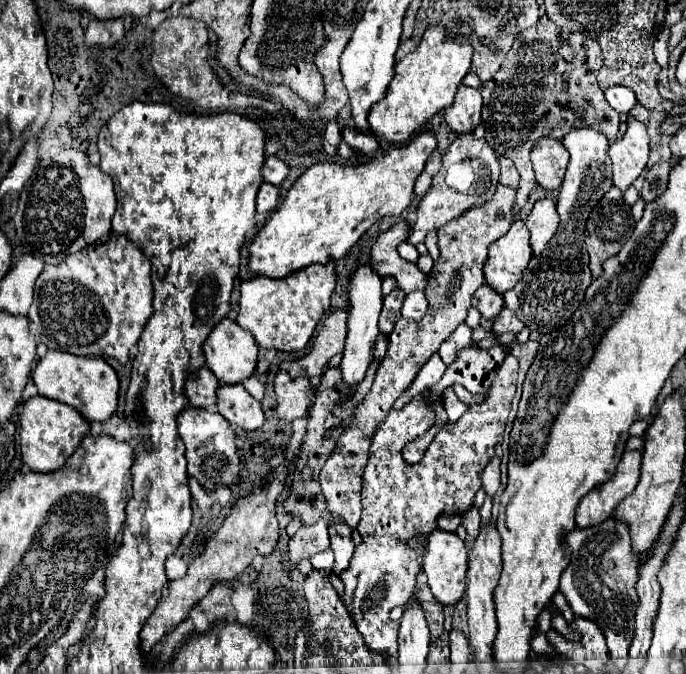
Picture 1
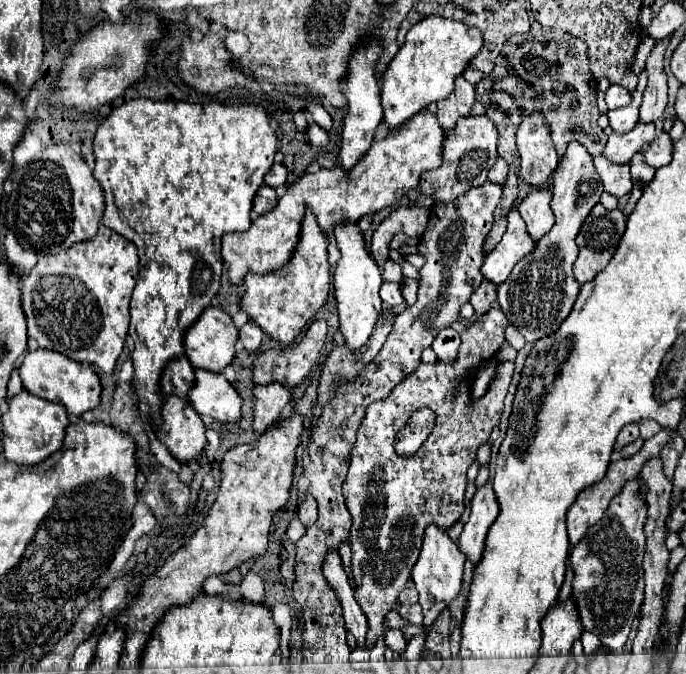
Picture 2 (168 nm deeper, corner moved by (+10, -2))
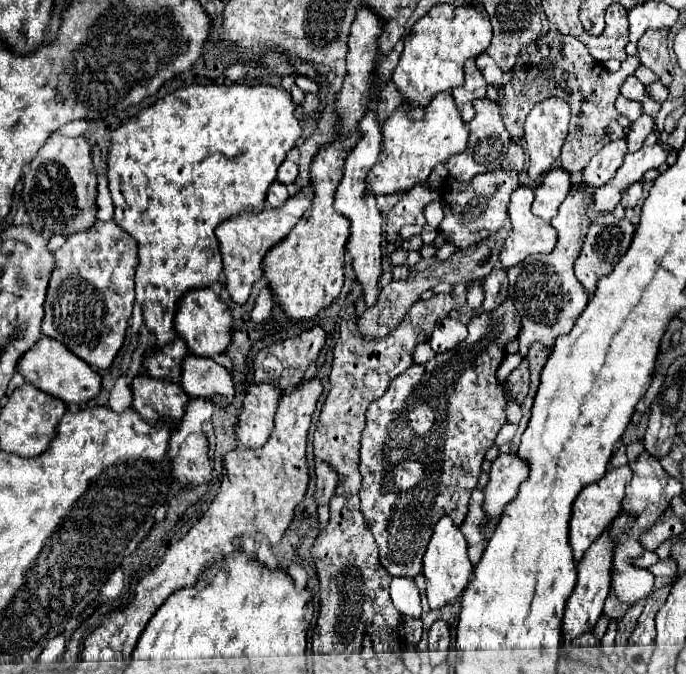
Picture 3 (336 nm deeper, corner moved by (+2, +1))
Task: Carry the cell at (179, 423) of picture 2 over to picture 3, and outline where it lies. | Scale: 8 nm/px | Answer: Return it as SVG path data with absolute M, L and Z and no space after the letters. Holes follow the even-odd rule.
M137 374L131 382L133 410L147 422L157 424L161 418L181 422L189 396L175 382L161 382L147 374Z

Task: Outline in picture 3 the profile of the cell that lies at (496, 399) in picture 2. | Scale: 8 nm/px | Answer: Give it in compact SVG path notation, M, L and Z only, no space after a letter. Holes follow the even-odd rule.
M493 310L493 312L481 312L477 316L471 318L469 322L469 336L467 340L463 340L455 350L447 350L445 354L437 354L433 356L429 362L425 364L413 364L409 370L405 370L403 374L399 374L391 384L389 384L389 390L385 396L381 396L377 402L373 402L367 410L367 422L365 422L365 430L361 432L361 460L359 460L359 472L363 476L363 484L361 484L361 512L363 516L367 518L367 526L371 530L371 534L375 536L377 540L377 546L379 546L379 560L381 564L385 566L385 570L391 574L391 576L403 576L403 578L415 578L421 568L423 568L423 554L427 550L427 544L429 544L429 538L433 534L433 526L437 524L437 520L445 514L449 514L455 524L459 526L467 514L467 504L469 504L469 496L473 492L473 488L477 486L477 480L479 480L479 474L481 474L481 464L485 460L485 452L495 444L495 436L497 432L501 430L501 426L507 422L505 418L505 392L509 392L515 400L523 402L527 392L529 392L529 364L527 360L523 360L507 378L505 384L499 384L497 382L497 368L505 356L505 346L507 342L511 342L513 338L517 338L519 330L521 330L521 318L519 314L515 312L503 312L503 310Z

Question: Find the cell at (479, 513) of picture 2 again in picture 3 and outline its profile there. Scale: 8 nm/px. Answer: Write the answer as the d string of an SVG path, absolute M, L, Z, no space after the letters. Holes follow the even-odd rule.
M517 452L501 454L491 470L489 484L485 486L485 512L495 520L505 506L515 498L519 484L529 476L529 464Z

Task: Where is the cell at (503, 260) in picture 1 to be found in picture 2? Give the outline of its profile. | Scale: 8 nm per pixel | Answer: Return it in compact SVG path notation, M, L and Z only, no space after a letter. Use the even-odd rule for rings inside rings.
M511 209L507 219L509 219L509 227L503 239L497 243L495 249L491 249L485 255L485 261L481 267L483 277L493 281L495 285L501 285L509 277L515 263L521 261L527 253L531 253L535 245L529 233L525 231L525 223L517 209Z

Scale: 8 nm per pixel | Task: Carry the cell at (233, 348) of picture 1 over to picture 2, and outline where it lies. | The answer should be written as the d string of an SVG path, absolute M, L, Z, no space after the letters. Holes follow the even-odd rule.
M209 307L203 311L201 319L197 319L197 323L185 333L185 355L195 369L221 373L235 359L237 339L239 339L239 329L235 327L233 319L225 311L217 307Z

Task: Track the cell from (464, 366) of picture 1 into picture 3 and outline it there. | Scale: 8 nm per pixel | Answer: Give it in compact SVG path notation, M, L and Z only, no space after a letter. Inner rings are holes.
M447 316L447 318L437 320L437 326L433 328L429 344L435 352L445 352L457 346L457 342L463 342L465 334L467 334L467 326L459 322L457 318Z

